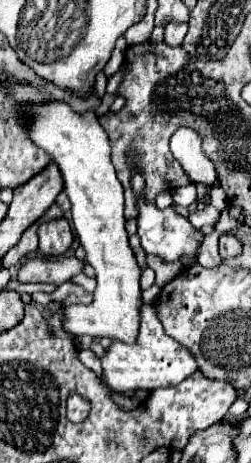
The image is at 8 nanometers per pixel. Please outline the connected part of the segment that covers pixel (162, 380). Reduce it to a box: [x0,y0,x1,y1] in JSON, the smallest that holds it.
[102,305,198,393]

